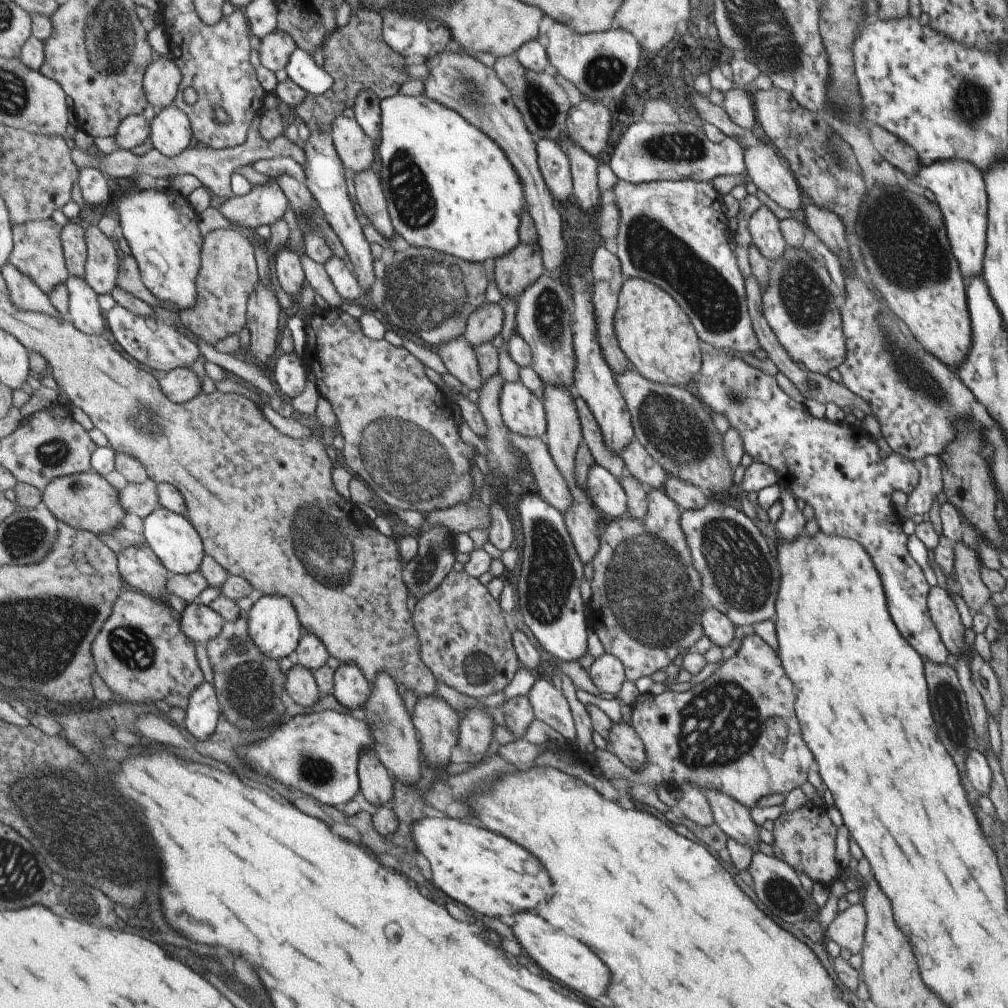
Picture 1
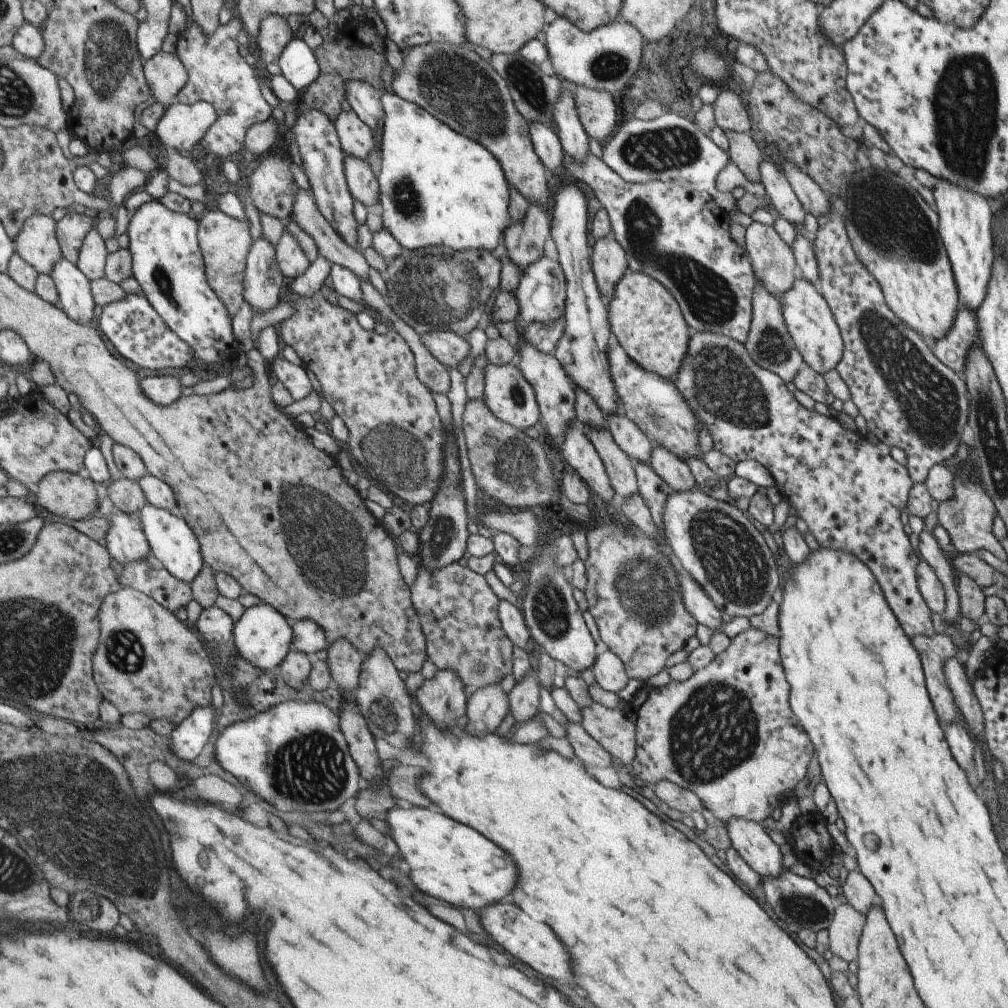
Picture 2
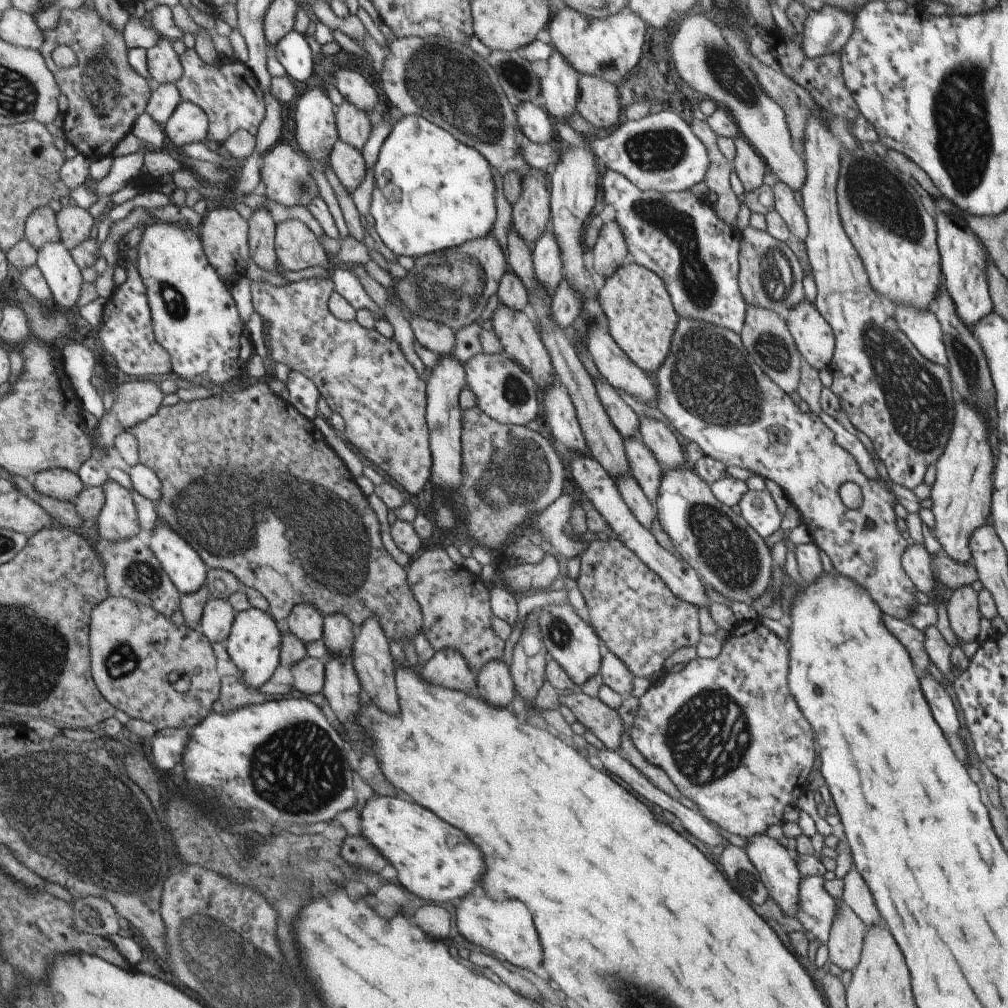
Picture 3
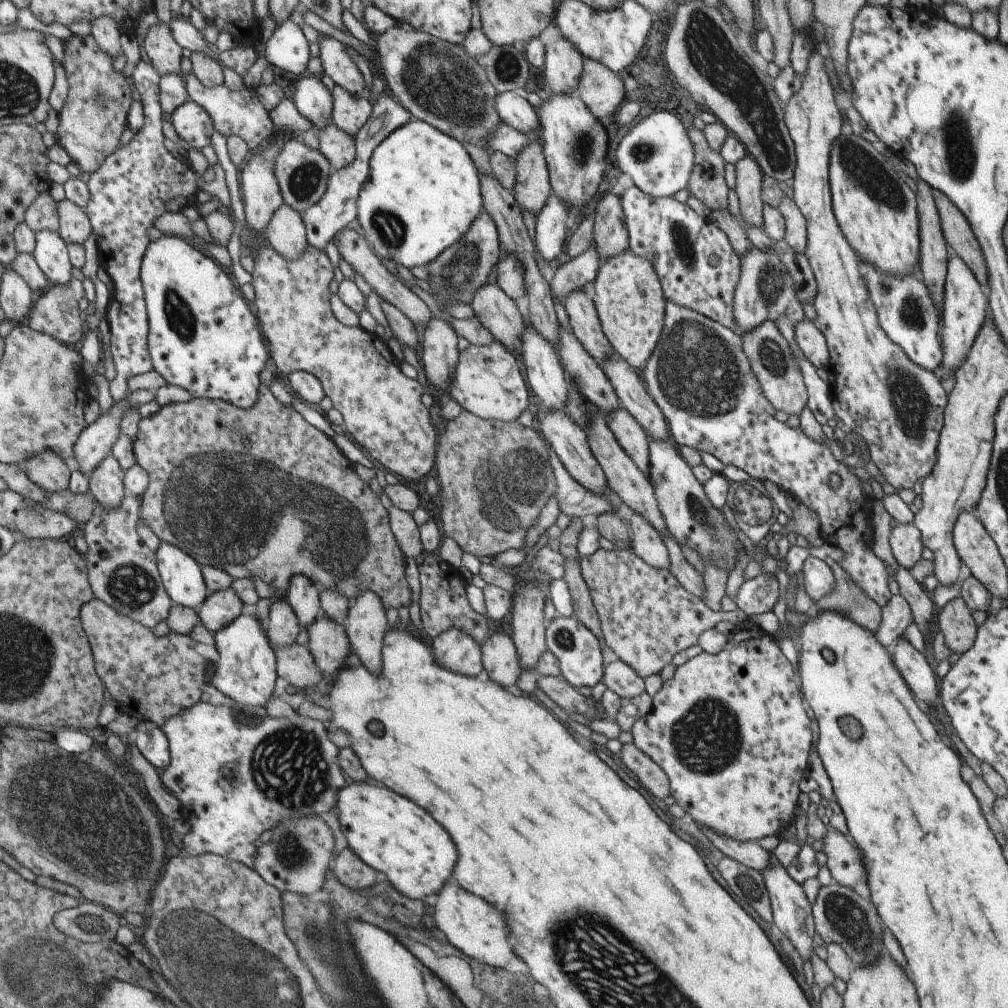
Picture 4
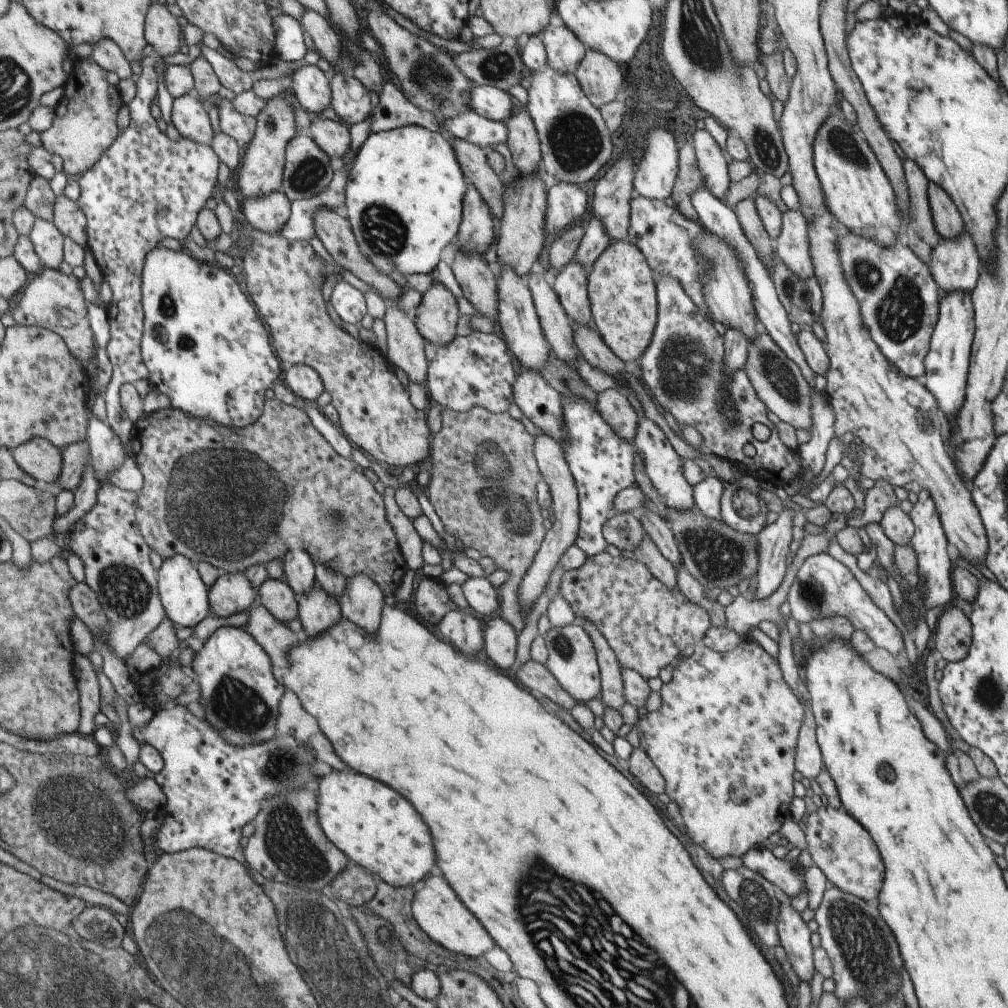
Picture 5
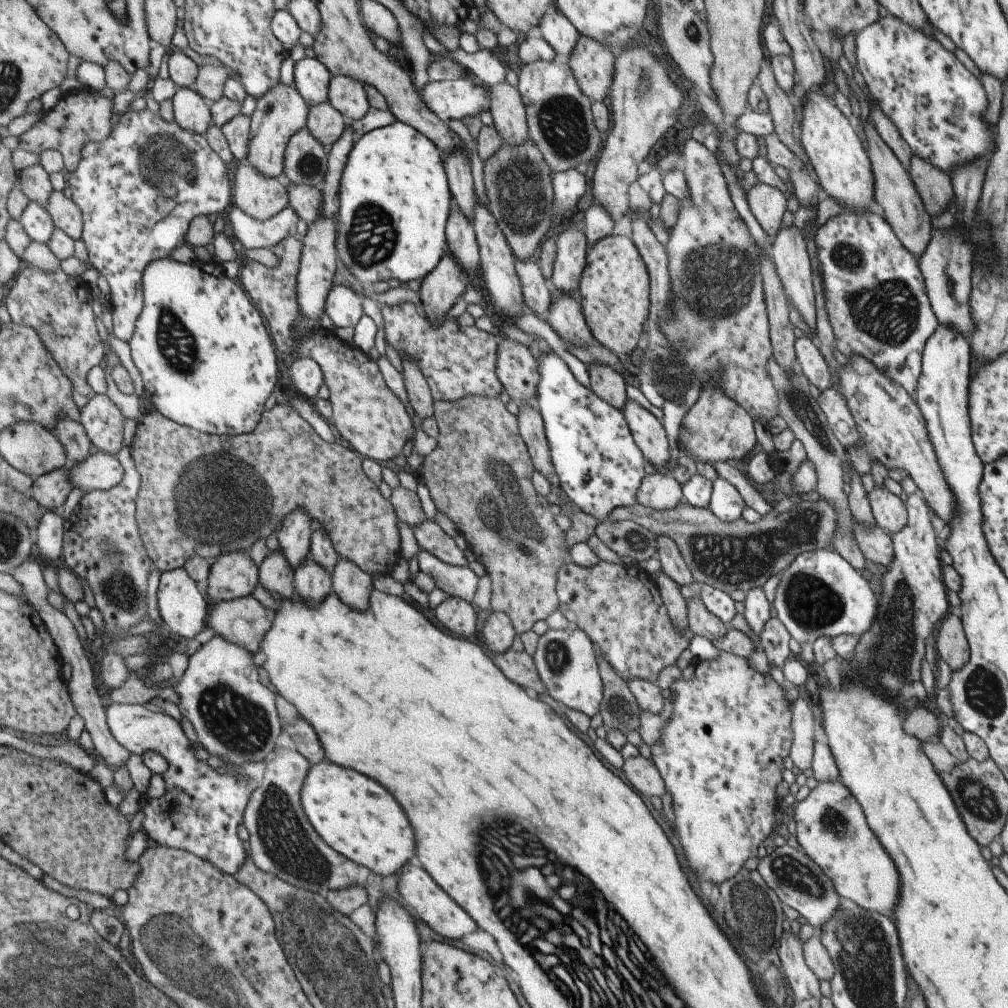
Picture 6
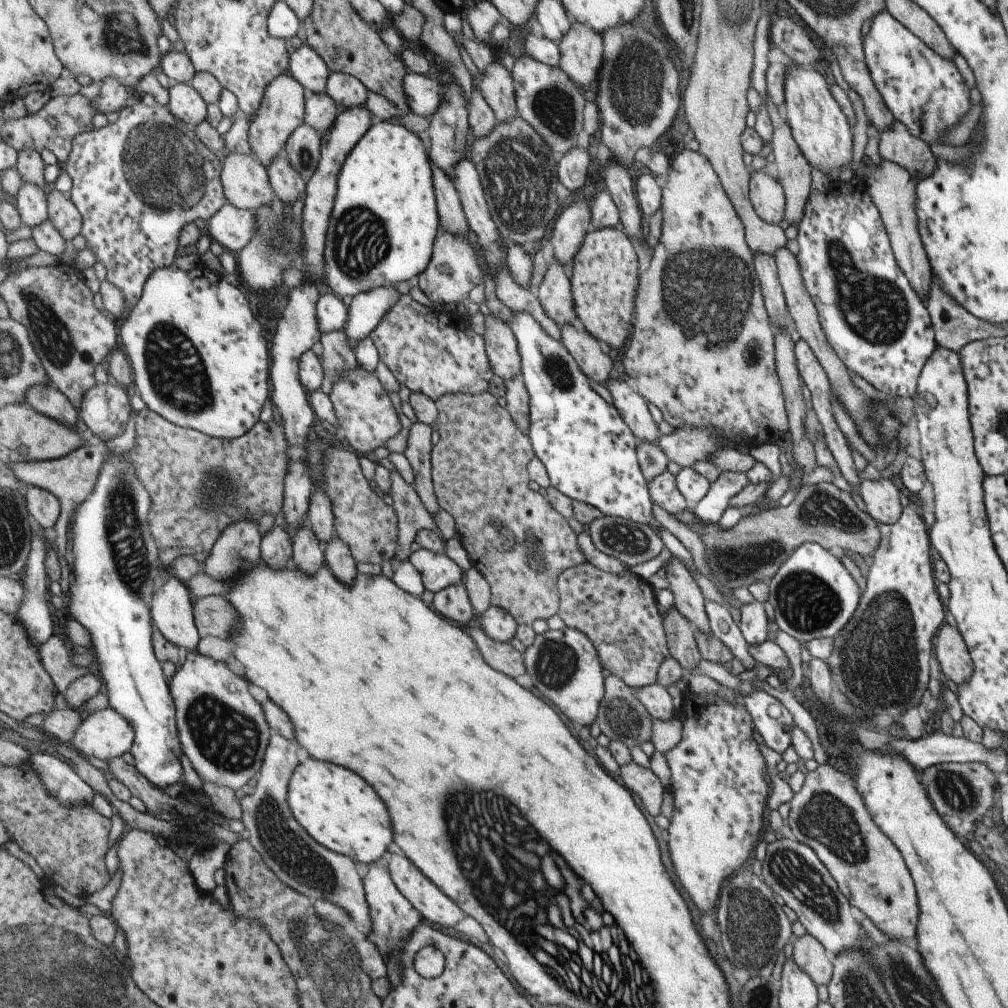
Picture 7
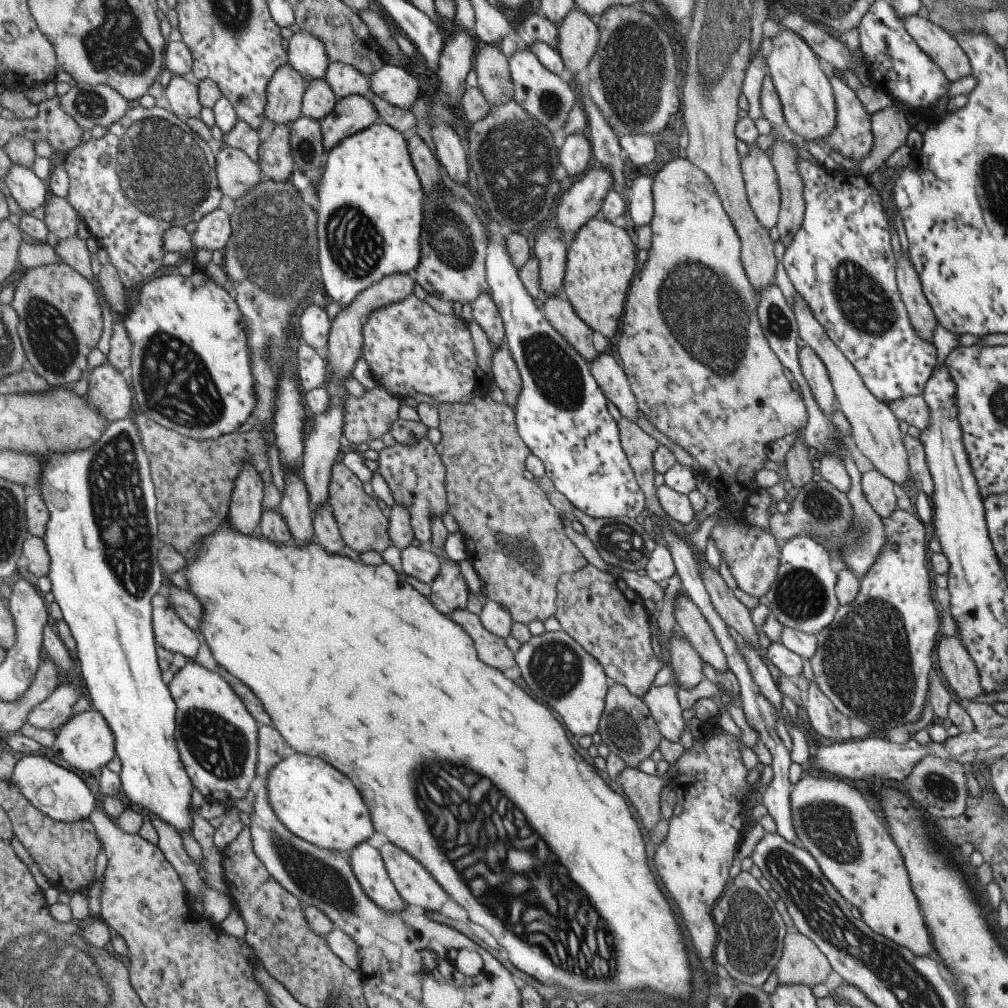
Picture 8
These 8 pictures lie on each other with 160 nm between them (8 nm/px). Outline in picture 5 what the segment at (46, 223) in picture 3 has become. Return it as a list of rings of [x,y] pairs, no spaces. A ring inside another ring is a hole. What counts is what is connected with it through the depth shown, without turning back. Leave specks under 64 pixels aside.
[[[35,175],[32,185],[29,186],[28,197],[25,198],[25,207],[29,208],[36,218],[43,218],[54,222],[54,210],[57,197],[49,184],[49,180]]]

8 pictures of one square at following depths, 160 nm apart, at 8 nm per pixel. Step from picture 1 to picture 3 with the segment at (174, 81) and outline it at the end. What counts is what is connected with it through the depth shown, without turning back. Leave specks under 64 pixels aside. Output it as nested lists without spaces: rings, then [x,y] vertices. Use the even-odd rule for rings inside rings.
[[[159,35],[157,43],[147,50],[147,57],[155,85],[176,84],[184,77],[180,56],[164,35]]]

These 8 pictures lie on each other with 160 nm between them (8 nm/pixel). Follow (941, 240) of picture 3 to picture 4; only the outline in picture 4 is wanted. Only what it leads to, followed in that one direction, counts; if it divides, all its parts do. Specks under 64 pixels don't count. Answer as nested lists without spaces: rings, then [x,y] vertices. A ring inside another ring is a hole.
[[[948,249],[948,252],[938,339],[942,350],[940,365],[942,364],[945,368],[955,368],[965,358],[978,330],[985,322],[985,308],[987,308],[988,298],[986,291],[982,290],[964,260],[961,260],[953,250]]]

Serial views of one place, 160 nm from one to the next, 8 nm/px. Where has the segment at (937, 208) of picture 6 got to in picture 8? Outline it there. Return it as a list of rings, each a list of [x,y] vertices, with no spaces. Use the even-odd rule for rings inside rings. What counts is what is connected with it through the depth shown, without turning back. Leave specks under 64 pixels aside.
[[[893,103],[870,116],[870,129],[872,148],[860,162],[860,174],[866,178],[880,168],[892,152],[903,146],[911,127],[907,124],[904,110]]]

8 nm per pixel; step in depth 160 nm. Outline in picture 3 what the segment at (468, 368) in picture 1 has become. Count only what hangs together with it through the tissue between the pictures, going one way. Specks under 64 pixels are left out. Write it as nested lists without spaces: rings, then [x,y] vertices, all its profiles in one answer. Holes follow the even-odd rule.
[[[410,315],[409,326],[415,341],[434,354],[452,354],[455,348],[455,338],[445,324],[437,320],[427,320],[423,316]]]

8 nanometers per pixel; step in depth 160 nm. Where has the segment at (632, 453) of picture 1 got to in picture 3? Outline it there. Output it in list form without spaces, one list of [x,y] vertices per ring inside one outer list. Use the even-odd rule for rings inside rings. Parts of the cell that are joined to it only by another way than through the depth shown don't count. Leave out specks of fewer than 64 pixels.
[[[601,376],[593,377],[597,398],[607,414],[608,420],[622,438],[637,436],[639,418],[637,414],[617,396],[617,390],[605,382]]]

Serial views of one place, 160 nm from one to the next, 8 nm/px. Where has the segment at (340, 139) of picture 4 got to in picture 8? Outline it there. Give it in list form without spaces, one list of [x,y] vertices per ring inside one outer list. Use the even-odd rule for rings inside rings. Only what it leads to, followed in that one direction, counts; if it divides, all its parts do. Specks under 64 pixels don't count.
[[[323,79],[306,84],[301,99],[301,114],[316,121],[329,114],[336,103],[336,96]]]

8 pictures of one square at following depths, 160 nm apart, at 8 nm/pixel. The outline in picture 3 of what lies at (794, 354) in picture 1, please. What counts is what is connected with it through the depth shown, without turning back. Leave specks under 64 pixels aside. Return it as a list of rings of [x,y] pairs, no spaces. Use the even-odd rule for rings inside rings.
[[[799,300],[799,304],[789,310],[784,324],[802,360],[818,372],[828,369],[835,349],[833,334],[814,304]]]

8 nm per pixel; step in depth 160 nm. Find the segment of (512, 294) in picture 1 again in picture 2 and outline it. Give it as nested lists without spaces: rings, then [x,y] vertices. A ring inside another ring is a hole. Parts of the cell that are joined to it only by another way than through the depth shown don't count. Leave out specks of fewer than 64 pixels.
[[[528,205],[520,223],[513,223],[503,231],[506,255],[522,272],[540,259],[545,239],[550,235],[550,223],[543,206]]]

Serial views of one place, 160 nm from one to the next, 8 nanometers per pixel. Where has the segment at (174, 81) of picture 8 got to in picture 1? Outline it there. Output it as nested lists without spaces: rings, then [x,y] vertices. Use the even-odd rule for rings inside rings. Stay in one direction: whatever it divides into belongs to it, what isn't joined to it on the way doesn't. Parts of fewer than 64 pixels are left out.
[[[177,106],[157,111],[151,124],[153,148],[165,156],[179,156],[196,143],[190,116]]]

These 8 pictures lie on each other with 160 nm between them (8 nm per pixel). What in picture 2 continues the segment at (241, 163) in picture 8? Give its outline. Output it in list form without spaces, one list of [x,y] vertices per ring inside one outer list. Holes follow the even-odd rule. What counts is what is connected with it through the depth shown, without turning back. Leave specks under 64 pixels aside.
[[[286,230],[275,245],[275,257],[280,273],[285,278],[297,278],[309,266],[305,254]]]

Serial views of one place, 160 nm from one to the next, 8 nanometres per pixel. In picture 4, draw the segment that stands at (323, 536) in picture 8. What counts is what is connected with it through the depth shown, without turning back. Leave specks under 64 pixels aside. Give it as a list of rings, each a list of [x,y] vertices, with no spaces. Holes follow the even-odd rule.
[[[371,590],[361,592],[361,596],[349,604],[343,626],[351,652],[371,674],[377,674],[381,644],[388,628],[381,600]]]

